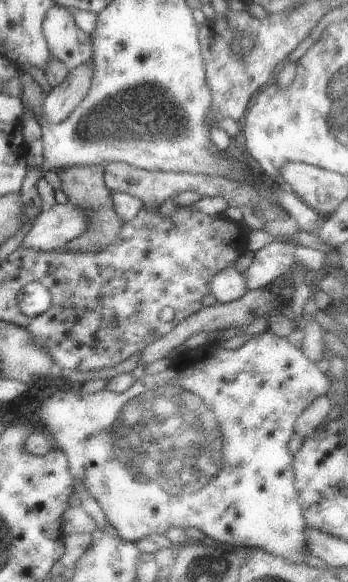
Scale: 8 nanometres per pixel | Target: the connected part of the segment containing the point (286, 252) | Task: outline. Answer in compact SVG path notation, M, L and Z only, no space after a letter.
M273 242L254 251L251 266L242 274L245 276L247 291L256 288L268 288L290 272L297 243Z

